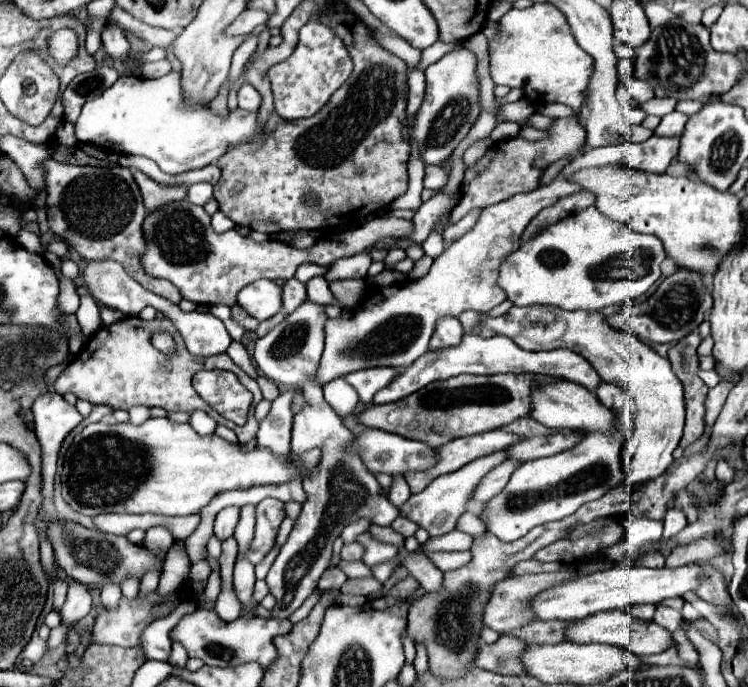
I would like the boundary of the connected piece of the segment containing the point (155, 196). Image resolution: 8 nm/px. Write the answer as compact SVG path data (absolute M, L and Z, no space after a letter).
M133 171L133 177L141 189L141 195L143 195L143 203L145 203L145 211L151 213L167 203L173 203L173 201L181 201L185 199L187 195L187 187L185 185L159 185L155 181L151 181L145 173L141 171Z

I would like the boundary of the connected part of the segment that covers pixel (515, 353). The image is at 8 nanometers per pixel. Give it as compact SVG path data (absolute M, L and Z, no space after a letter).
M465 333L459 345L443 347L437 351L427 351L425 355L421 355L411 367L403 369L383 391L379 391L373 399L373 403L385 405L385 403L399 401L415 391L423 389L425 385L429 385L433 381L443 381L443 379L449 379L449 377L455 377L461 373L473 373L473 375L497 375L497 373L555 375L555 377L573 381L577 385L583 385L589 391L597 389L597 385L599 385L599 375L595 375L595 371L591 371L591 365L581 355L575 355L573 351L567 351L567 349L527 351L527 349L521 349L519 345L515 345L511 339L501 337L501 335L495 335L491 339L483 339L479 335Z

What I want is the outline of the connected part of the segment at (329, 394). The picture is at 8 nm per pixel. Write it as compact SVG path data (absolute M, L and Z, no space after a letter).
M333 379L331 383L325 385L323 389L325 393L325 399L331 407L337 411L337 415L344 419L355 411L357 403L359 403L359 397L357 397L357 391L345 383L345 379Z

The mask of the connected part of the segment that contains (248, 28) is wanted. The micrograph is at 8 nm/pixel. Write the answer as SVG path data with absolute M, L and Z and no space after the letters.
M245 9L227 29L227 35L249 35L257 25L265 23L269 19L269 15L265 11L259 9Z

